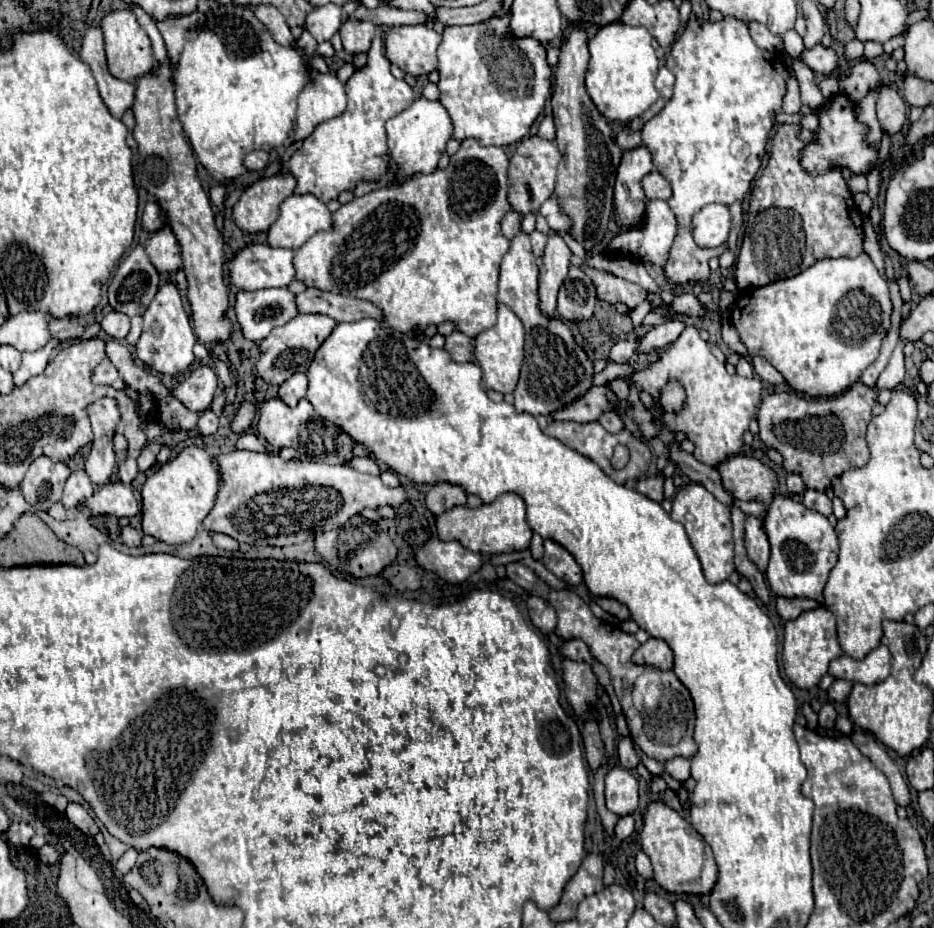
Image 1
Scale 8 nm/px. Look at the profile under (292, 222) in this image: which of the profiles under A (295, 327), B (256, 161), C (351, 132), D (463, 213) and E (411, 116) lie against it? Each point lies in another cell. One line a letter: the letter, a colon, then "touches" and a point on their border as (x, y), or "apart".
A: apart
B: apart
C: touches (311, 195)
D: touches (317, 232)
E: apart

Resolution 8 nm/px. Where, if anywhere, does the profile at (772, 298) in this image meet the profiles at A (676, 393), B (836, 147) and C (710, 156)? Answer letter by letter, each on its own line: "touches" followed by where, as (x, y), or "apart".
A: apart
B: apart
C: apart

